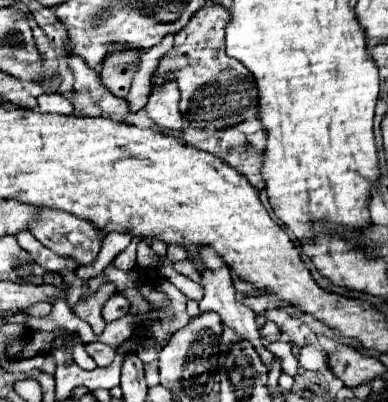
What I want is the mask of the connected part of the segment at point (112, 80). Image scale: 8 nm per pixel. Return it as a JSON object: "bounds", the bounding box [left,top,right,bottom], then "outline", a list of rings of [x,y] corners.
{"bounds":[101,50,139,96],"outline":[[[139,50],[113,52],[113,56],[105,60],[101,80],[115,96],[127,96],[137,66],[139,66]]]}

